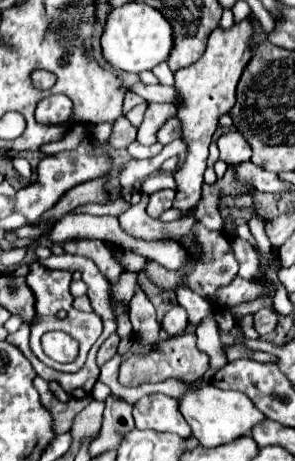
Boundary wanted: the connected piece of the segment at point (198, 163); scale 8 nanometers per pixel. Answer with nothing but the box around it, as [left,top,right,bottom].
[172,18,252,216]

